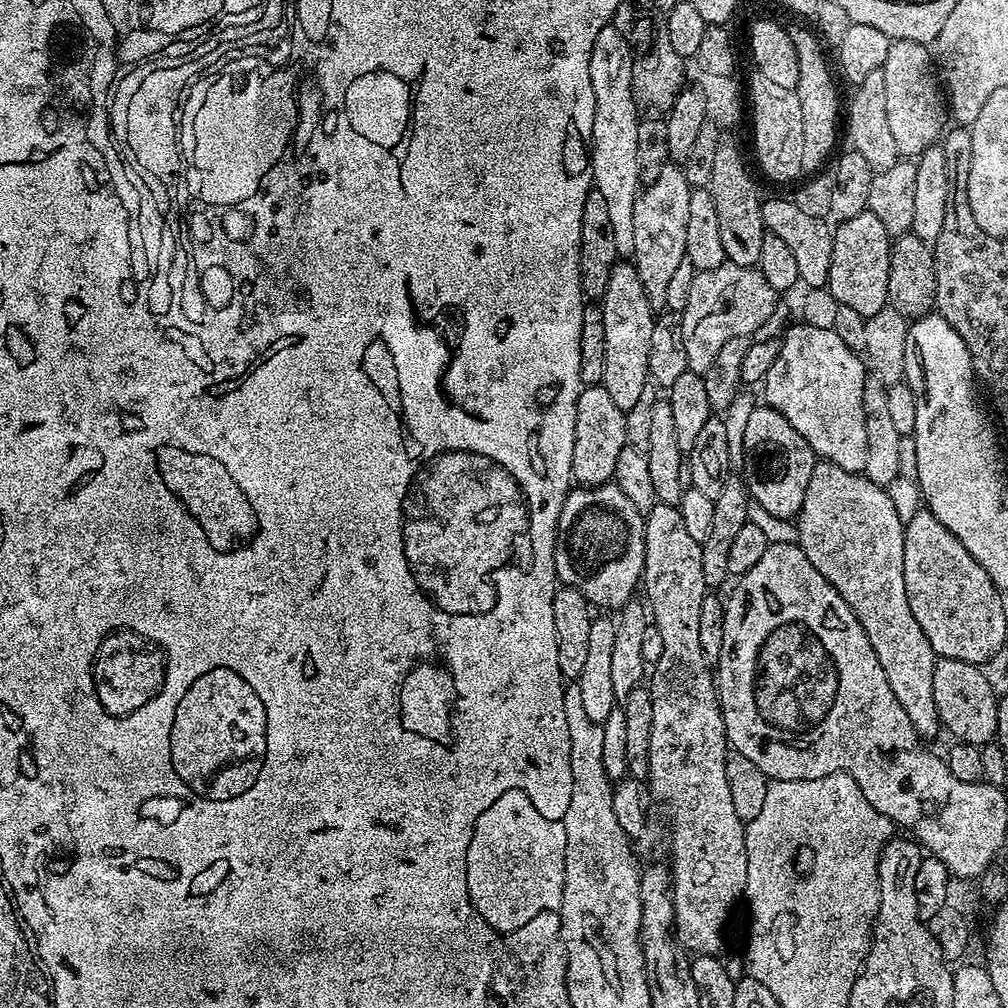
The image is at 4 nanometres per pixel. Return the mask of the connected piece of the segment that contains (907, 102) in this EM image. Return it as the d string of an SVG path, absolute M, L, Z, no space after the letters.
M917 40L892 41L884 63L886 114L900 156L916 158L933 147L941 137L948 119L948 106L940 85L931 49Z

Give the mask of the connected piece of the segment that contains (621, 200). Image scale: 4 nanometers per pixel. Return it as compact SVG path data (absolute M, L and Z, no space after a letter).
M607 24L598 30L594 46L590 50L590 82L594 82L594 130L592 131L592 182L595 191L601 192L610 205L610 222L614 229L614 246L620 258L631 258L634 254L634 202L641 191L640 167L638 166L638 126L642 119L632 89L634 53L629 39L616 27Z

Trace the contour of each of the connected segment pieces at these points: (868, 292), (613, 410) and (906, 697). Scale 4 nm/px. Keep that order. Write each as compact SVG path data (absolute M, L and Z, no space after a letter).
M865 210L854 218L839 221L838 227L832 237L834 258L830 260L830 278L826 286L842 306L851 306L866 318L878 314L878 310L889 307L892 240L886 226L872 212Z
M603 383L581 387L574 418L574 458L572 478L577 485L596 488L607 484L614 477L614 466L618 466L618 454L628 444L625 412L606 394Z
M817 462L814 474L810 474L810 486L806 486L802 510L794 521L800 532L800 549L806 558L810 558L810 562L814 562L818 574L822 574L822 578L826 578L826 582L830 582L830 586L842 594L846 606L850 606L858 618L862 630L866 630L866 638L870 638L870 646L874 646L874 654L878 654L878 662L882 662L882 670L886 670L886 682L890 682L894 698L898 698L910 722L914 722L914 730L918 730L918 734L925 738L931 738L936 731L939 733L942 725L938 706L934 706L934 666L938 657L907 601L903 577L906 522L898 518L894 511L894 502L890 502L888 489L878 487L859 472L847 472L842 470L842 466Z

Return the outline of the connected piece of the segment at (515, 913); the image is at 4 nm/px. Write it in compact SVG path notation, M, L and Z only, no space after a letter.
M520 788L504 791L478 816L467 847L467 894L476 912L496 932L520 929L542 912L555 913L564 889L566 830L563 819L538 813L535 799Z

